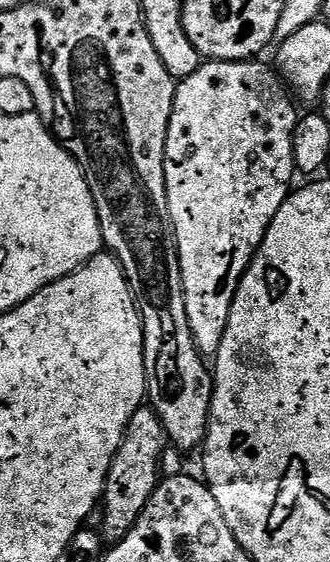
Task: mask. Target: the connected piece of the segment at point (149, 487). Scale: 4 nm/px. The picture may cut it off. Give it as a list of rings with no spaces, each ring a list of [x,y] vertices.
[[[142,408],[129,418],[129,426],[125,430],[125,438],[113,457],[109,475],[105,481],[103,491],[103,510],[105,515],[101,518],[100,529],[106,543],[120,542],[123,536],[139,520],[147,500],[155,492],[159,481],[159,467],[161,456],[167,449],[167,439],[163,424],[157,418],[152,408]]]

